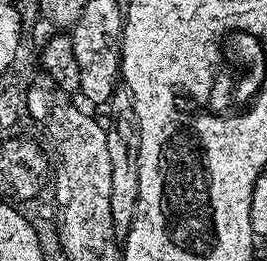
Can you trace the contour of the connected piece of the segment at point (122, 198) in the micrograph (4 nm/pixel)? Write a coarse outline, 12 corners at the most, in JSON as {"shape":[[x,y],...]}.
{"shape":[[116,85],[105,112],[109,211],[126,238],[141,195],[141,123]]}

